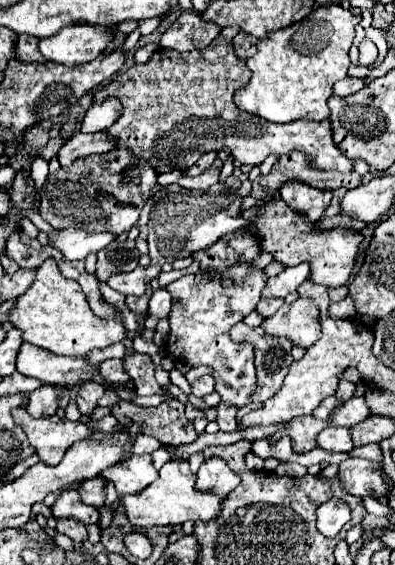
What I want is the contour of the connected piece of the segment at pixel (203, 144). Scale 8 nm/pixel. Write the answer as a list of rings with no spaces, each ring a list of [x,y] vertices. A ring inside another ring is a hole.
[[[215,38],[207,48],[203,50],[193,50],[193,52],[175,52],[175,50],[157,50],[153,58],[145,64],[135,64],[127,72],[123,72],[119,78],[115,78],[109,86],[97,90],[95,102],[105,100],[107,96],[115,96],[123,104],[123,114],[121,118],[105,132],[111,132],[119,148],[129,148],[139,160],[149,162],[155,172],[171,172],[171,170],[185,170],[193,166],[205,152],[211,150],[227,150],[235,160],[241,164],[251,164],[257,166],[261,164],[269,154],[289,154],[293,150],[305,152],[311,156],[311,166],[319,170],[339,170],[339,172],[349,172],[353,170],[353,164],[349,158],[339,152],[339,148],[333,142],[331,136],[331,122],[321,120],[293,120],[287,124],[273,124],[267,122],[259,116],[247,114],[241,108],[235,106],[233,94],[247,84],[251,78],[251,70],[247,68],[245,60],[241,60],[235,54],[233,42],[227,38]]]

